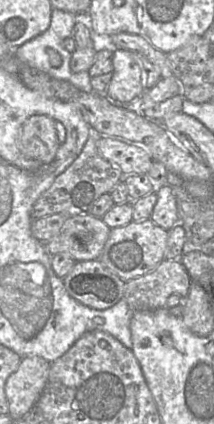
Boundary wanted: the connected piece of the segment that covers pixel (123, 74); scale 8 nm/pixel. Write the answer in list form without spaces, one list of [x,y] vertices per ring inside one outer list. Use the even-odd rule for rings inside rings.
[[[115,49],[112,62],[112,79],[106,96],[122,103],[139,98],[148,88],[143,57],[134,51]]]

